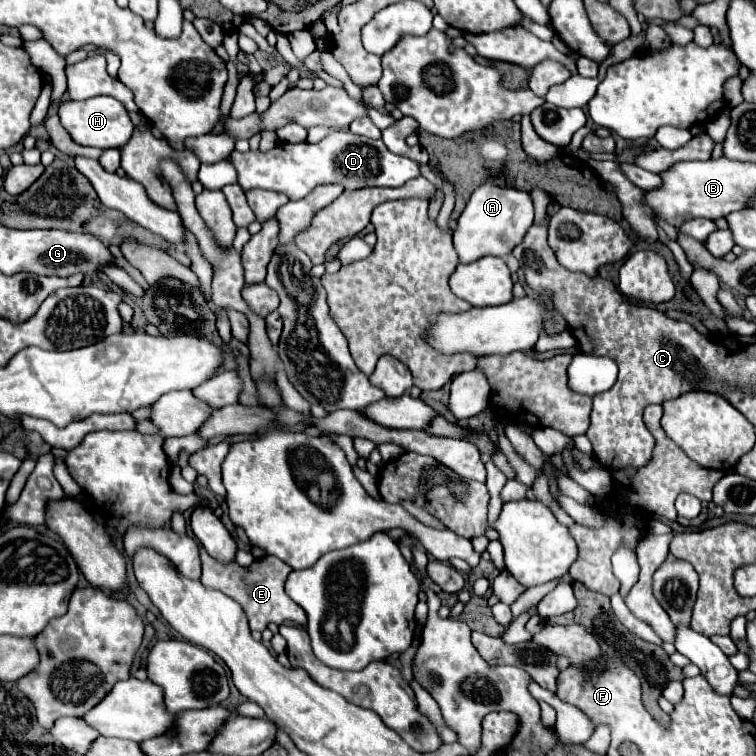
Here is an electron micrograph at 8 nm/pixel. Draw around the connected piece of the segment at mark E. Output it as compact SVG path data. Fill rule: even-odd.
M199 546L199 556L201 556L201 582L209 588L215 588L219 592L223 592L225 596L233 598L235 602L241 604L241 608L245 610L247 618L249 618L249 628L251 630L259 630L263 632L267 628L269 622L275 624L283 624L285 620L295 622L295 624L305 624L307 616L301 610L301 606L297 606L283 590L285 578L291 572L291 566L287 566L285 562L281 562L277 556L265 556L261 560L255 560L249 568L247 568L247 576L241 580L241 566L239 564L219 564L213 562L213 558L209 558L209 554Z

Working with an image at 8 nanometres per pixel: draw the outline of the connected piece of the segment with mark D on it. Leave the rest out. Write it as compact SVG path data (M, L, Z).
M331 130L329 136L323 138L319 144L307 144L307 142L289 144L289 142L281 142L269 152L245 152L245 154L233 150L229 154L229 160L237 170L237 182L239 182L239 186L243 190L251 190L251 188L275 190L275 192L287 194L289 200L299 200L305 194L309 194L315 186L329 184L329 182L343 184L345 190L357 190L357 188L365 188L365 186L393 186L393 188L397 188L397 186L403 186L407 180L413 180L413 178L421 176L419 162L389 152L387 146L383 144L383 140L357 136L357 134L353 134L349 130Z

